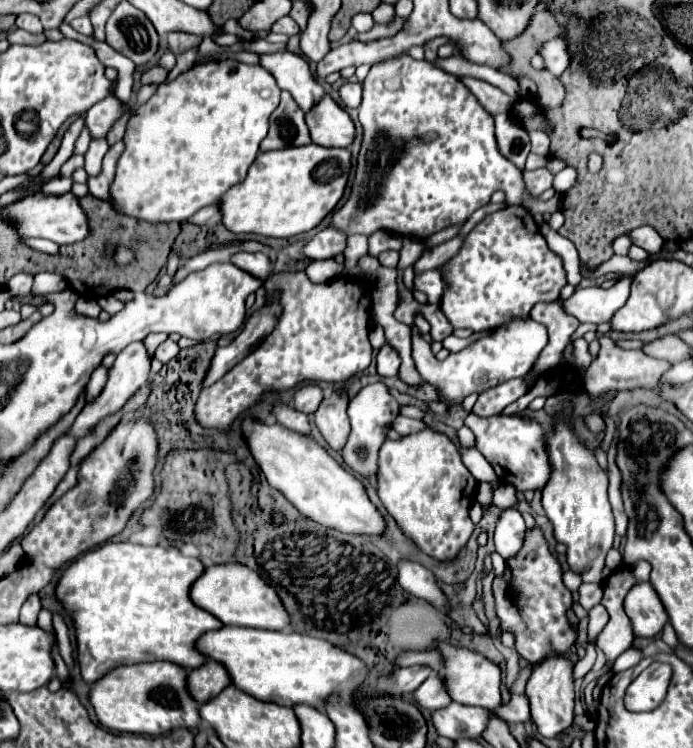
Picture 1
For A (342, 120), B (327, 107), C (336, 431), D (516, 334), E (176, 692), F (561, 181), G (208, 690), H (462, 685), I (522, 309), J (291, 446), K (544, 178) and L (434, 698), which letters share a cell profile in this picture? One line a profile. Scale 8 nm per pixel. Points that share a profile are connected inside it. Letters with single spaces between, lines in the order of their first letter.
A B
C
D
E
F
G
H
I
J
K
L

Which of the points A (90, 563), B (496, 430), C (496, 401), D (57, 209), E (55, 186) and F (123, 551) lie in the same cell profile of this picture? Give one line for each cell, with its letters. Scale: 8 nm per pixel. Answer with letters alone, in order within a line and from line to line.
A F
B
C
D
E

